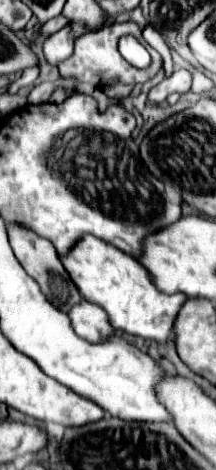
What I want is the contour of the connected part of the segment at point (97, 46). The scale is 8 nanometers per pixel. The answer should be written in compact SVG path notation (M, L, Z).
M112 22L112 24L108 24L108 26L104 26L104 28L96 30L96 32L78 36L78 38L74 40L74 54L72 54L66 62L62 62L62 64L58 66L58 68L60 68L60 74L66 76L66 78L68 78L68 76L74 76L76 80L88 82L88 84L94 84L94 86L104 86L104 84L110 82L110 80L118 80L118 84L130 84L130 86L140 84L140 82L148 82L148 80L162 68L162 58L160 58L160 54L158 54L154 48L150 48L148 52L150 52L150 56L152 56L152 62L150 62L148 68L134 68L134 66L130 66L130 64L120 56L118 44L116 44L116 42L118 42L122 36L126 36L126 34L134 36L142 46L146 44L146 40L142 38L142 30L138 28L136 22Z

